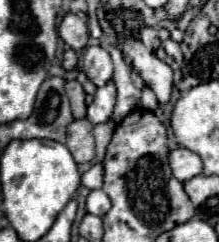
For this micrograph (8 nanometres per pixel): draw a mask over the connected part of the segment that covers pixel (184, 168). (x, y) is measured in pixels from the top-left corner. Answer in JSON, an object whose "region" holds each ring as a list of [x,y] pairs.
{"region":[[[177,148],[169,154],[169,162],[171,162],[171,170],[173,170],[173,176],[179,180],[179,182],[187,182],[191,180],[193,176],[201,174],[203,172],[203,162],[201,158],[187,150],[187,148]]]}

